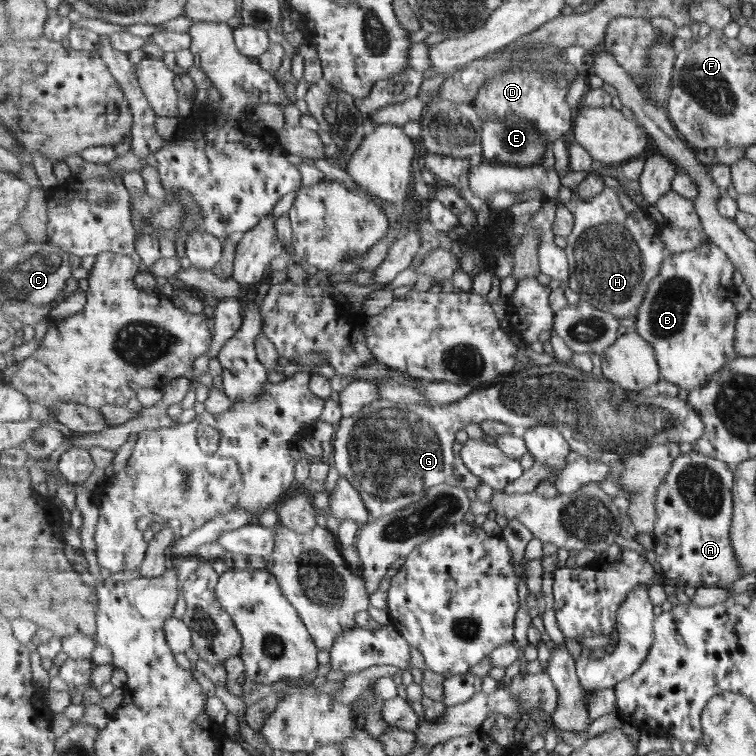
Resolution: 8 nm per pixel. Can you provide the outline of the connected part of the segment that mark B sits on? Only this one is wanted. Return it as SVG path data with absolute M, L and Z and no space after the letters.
M707 241L693 250L677 252L665 259L659 275L645 291L645 299L639 307L639 314L635 316L635 331L655 348L662 379L681 390L692 392L705 386L713 376L739 357L735 349L735 336L740 313L735 310L733 301L738 299L740 292L733 284L735 270L737 266L728 254L715 243Z

